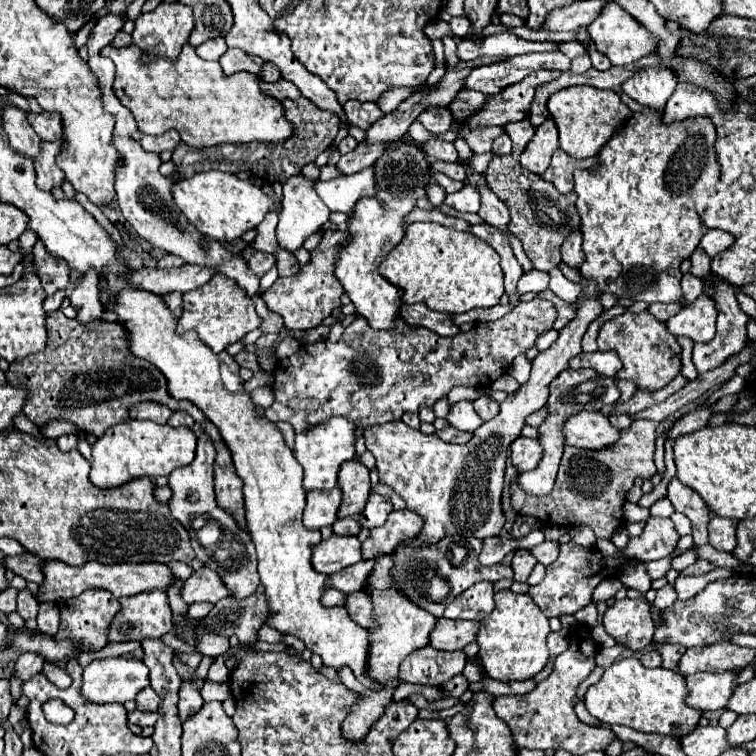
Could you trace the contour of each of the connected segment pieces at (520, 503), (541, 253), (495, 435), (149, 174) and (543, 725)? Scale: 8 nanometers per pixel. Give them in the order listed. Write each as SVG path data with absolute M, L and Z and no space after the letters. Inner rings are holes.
M634 421L626 427L616 443L604 449L578 449L566 445L556 485L550 495L533 497L520 489L516 479L510 487L512 507L518 515L534 515L542 523L576 523L590 527L596 537L612 539L612 535L624 525L624 503L626 493L634 485L636 477L650 479L656 473L654 465L654 441L656 441L654 421Z
M518 121L518 123L508 123L506 133L512 139L512 155L510 157L494 157L488 165L488 171L484 173L488 187L506 203L506 207L510 209L510 223L508 223L508 231L512 231L524 245L524 253L528 255L528 259L532 261L532 265L540 271L550 271L552 267L556 267L560 263L560 245L562 239L566 237L566 231L570 231L568 227L580 227L578 221L578 213L574 211L574 201L576 195L574 193L560 193L558 189L552 187L552 183L544 181L540 175L532 175L530 171L522 169L516 161L514 155L520 155L524 151L524 147L530 143L530 139L534 137L534 127L530 127L530 121Z
M594 283L582 289L578 297L580 307L576 311L576 319L560 331L558 341L550 349L538 353L538 357L532 361L530 379L500 403L500 413L494 419L482 423L474 431L470 443L444 443L436 435L424 435L420 429L408 427L404 421L372 425L364 429L366 449L376 457L380 483L386 483L390 489L394 489L406 501L406 507L426 521L420 535L406 541L408 545L416 547L422 541L440 541L446 535L470 533L478 539L486 539L500 533L504 527L500 495L504 483L506 451L510 443L520 437L524 419L544 407L550 381L560 371L568 369L568 359L582 353L580 339L588 325L602 313L602 305L596 301L596 295L600 295L600 291L594 291Z
M124 15L100 17L96 21L96 25L92 27L86 43L88 67L90 67L92 75L96 77L98 85L100 85L104 111L112 113L116 117L112 145L116 147L116 151L120 155L120 165L118 165L118 173L116 173L116 201L120 205L120 211L126 217L126 221L136 229L136 233L140 237L144 237L146 241L150 241L154 247L160 247L160 249L164 249L164 251L168 251L172 255L178 255L186 263L218 269L218 273L238 281L240 287L252 297L254 293L260 293L260 279L250 271L246 261L240 259L236 253L224 249L222 245L206 245L208 239L196 227L186 223L186 219L182 219L182 215L178 215L178 209L170 203L170 187L172 187L172 183L166 177L162 177L160 171L158 171L158 167L162 163L160 157L156 153L146 153L142 149L142 145L132 139L132 133L136 133L138 127L136 127L136 121L130 115L130 111L120 103L120 99L116 97L116 93L112 89L114 63L100 55L102 47L106 47L114 39L114 35L122 29L122 25L124 25Z
M572 627L568 649L562 655L556 657L554 669L544 681L540 681L526 695L500 695L500 697L494 699L494 711L510 727L516 747L526 747L526 749L566 749L572 755L584 755L584 753L594 751L594 749L596 751L606 751L606 747L616 739L616 735L610 729L598 729L598 727L582 723L578 719L578 715L574 713L574 705L578 703L578 697L576 697L578 685L596 669L596 655L598 655L598 643L594 641L590 629L588 627Z

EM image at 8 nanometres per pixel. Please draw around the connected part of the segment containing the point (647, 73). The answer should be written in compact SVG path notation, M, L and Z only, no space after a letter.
M646 67L622 85L622 91L644 107L664 109L670 99L678 77L668 67Z

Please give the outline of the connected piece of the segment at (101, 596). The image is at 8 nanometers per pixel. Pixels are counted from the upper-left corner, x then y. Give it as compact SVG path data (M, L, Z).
M84 591L78 599L58 601L60 607L60 635L74 635L86 647L102 649L108 643L108 627L112 617L120 611L118 599L108 591Z

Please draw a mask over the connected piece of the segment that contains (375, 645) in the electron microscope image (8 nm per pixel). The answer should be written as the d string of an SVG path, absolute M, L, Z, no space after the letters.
M384 555L378 559L376 567L366 579L366 593L374 599L374 607L378 607L378 623L382 623L382 627L370 629L370 675L374 675L374 679L382 683L396 679L400 663L412 651L428 645L430 631L434 629L436 623L434 615L422 611L420 607L414 607L414 603L402 599L398 591L390 591L390 567L392 567L392 555Z

